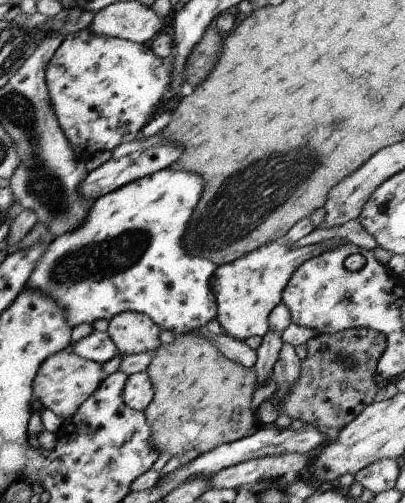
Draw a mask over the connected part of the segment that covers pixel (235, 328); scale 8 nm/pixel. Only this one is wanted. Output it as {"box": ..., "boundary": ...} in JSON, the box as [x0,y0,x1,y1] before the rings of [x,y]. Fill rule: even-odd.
{"box":[211,240,320,341],"boundary":[[[274,240],[242,258],[217,267],[211,287],[217,302],[217,321],[226,335],[239,341],[250,336],[263,337],[270,328],[270,312],[281,303],[282,291],[290,276],[304,261],[318,254],[320,246],[294,247],[285,241]]]}

